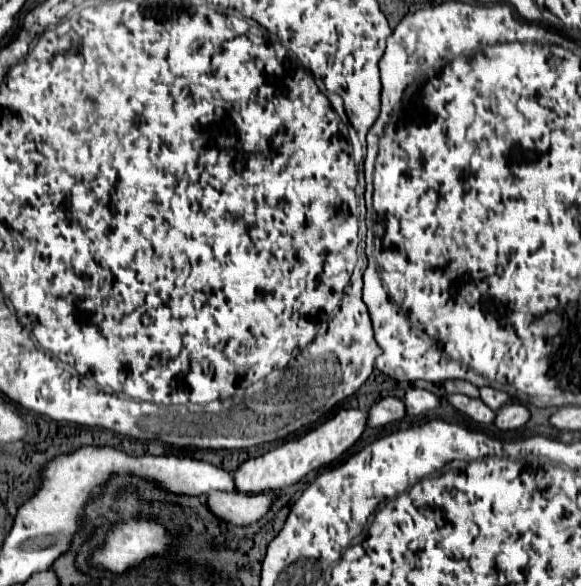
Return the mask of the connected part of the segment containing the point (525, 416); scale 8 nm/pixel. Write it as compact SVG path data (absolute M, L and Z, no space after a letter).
M509 404L503 406L501 410L497 410L497 418L495 418L495 426L499 430L517 430L521 426L525 426L529 422L531 414L523 404Z

